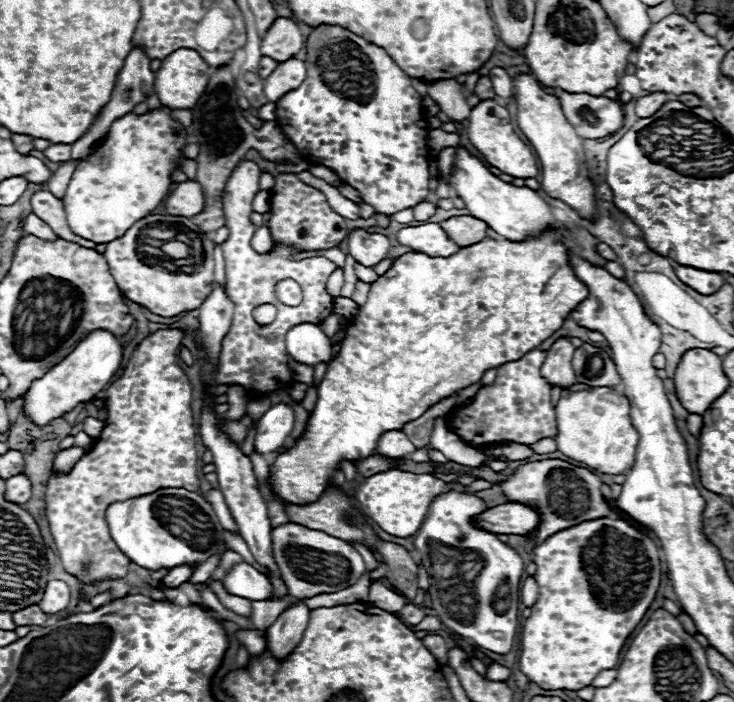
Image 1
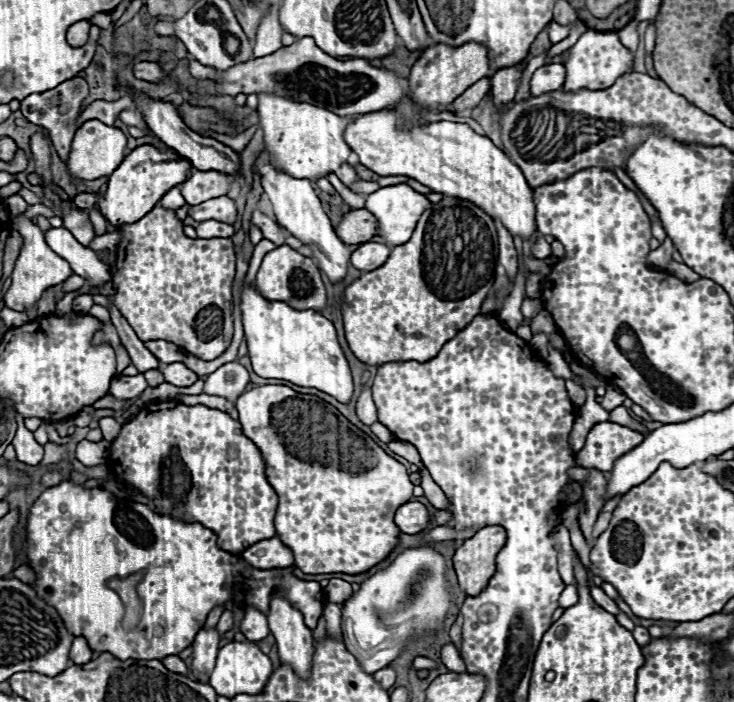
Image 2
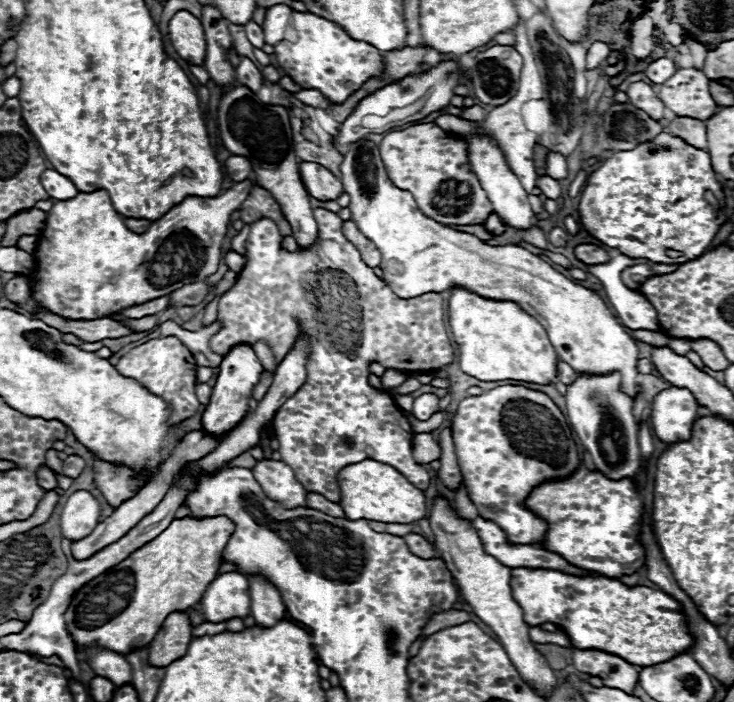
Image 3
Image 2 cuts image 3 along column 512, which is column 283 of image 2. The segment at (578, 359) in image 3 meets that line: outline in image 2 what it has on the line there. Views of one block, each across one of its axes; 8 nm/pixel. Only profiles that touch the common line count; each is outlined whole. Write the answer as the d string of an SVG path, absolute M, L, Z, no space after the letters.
M278 246L268 252L256 276L256 288L266 300L286 302L294 310L324 310L326 308L326 288L320 278L320 270L312 258L298 254L290 246Z

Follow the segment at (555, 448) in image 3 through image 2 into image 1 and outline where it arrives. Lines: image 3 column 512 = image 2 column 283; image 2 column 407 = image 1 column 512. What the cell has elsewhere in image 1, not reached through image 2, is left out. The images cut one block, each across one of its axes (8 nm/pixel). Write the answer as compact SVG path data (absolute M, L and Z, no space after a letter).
M536 460L526 462L508 476L508 480L500 482L502 494L508 498L508 502L520 502L526 506L532 506L540 514L540 526L530 532L526 538L534 538L538 542L550 538L552 534L572 528L586 520L606 518L610 516L612 508L608 506L606 498L600 492L602 480L580 466L574 466L564 460Z

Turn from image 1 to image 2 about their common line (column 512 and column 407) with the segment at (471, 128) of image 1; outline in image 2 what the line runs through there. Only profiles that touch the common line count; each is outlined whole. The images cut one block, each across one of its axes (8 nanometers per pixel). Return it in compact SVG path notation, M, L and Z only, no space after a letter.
M380 110L374 114L360 114L356 122L348 124L344 132L344 140L358 154L360 164L370 168L378 176L414 178L420 184L428 186L432 192L476 202L476 206L480 206L486 214L490 214L494 220L500 220L514 238L518 236L520 240L534 240L538 236L534 190L528 186L522 170L500 148L496 148L486 136L478 136L466 124L436 122L428 126L404 128L404 118L400 114L392 110Z

